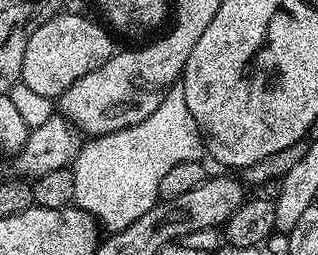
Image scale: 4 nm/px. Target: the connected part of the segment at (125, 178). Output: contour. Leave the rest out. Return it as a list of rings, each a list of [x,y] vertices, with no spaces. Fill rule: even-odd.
[[[174,85],[161,96],[159,109],[151,117],[143,117],[127,129],[98,135],[84,142],[81,152],[71,164],[75,177],[73,203],[93,216],[106,232],[127,229],[131,221],[139,221],[143,213],[156,207],[159,200],[159,181],[174,165],[183,161],[201,161],[206,158],[207,148],[201,130],[197,127],[183,89]]]

